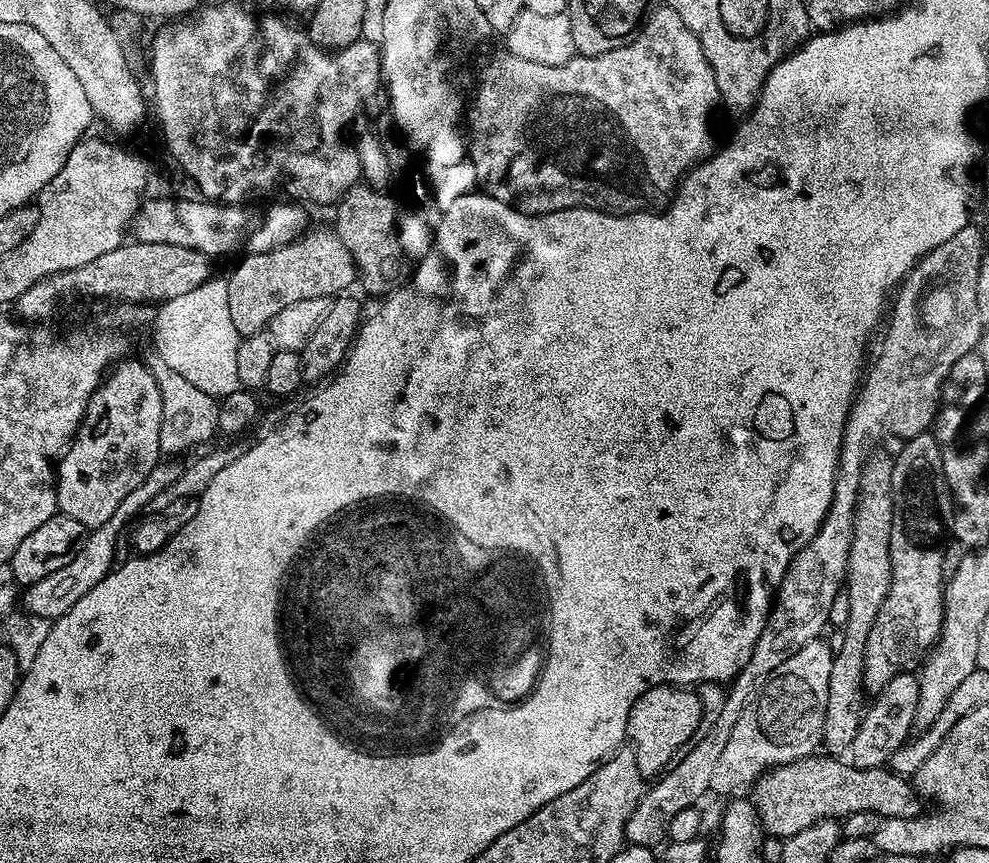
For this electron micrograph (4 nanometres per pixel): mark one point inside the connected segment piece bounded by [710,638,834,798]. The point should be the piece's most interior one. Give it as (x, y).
(785, 721)

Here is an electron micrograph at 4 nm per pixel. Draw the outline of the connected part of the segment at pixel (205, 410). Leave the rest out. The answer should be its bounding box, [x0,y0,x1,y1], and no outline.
[144,350,219,455]

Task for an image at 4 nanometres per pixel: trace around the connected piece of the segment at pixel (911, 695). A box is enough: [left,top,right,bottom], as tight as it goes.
[850,671,920,768]

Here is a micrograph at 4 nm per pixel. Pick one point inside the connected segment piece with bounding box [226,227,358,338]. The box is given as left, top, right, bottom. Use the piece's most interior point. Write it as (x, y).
(317, 265)

